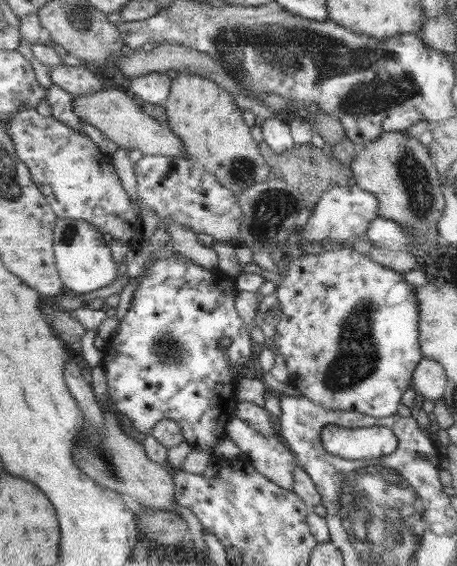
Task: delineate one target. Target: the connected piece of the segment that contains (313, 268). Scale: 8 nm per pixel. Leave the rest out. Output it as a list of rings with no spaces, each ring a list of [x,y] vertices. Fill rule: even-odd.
[[[347,242],[343,243],[338,251],[322,251],[316,255],[302,253],[298,254],[296,259],[294,257],[288,258],[292,260],[288,262],[286,271],[281,273],[284,279],[280,281],[275,289],[281,316],[274,325],[275,333],[271,338],[274,341],[274,351],[284,357],[288,372],[287,383],[298,390],[300,395],[309,399],[312,403],[325,407],[327,410],[358,412],[375,418],[388,417],[394,414],[399,399],[411,385],[412,372],[416,364],[422,359],[417,330],[418,308],[414,297],[415,287],[407,285],[402,275],[397,272],[375,263],[375,261],[366,258],[362,254],[358,254],[358,251],[352,249],[352,245],[348,245]]]

